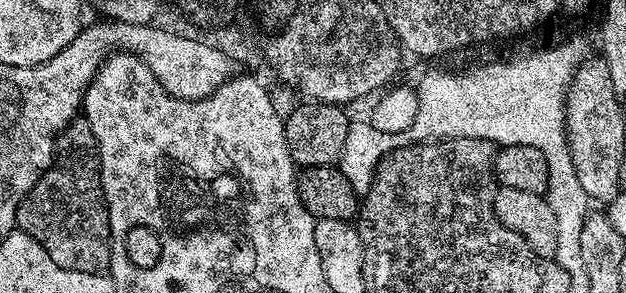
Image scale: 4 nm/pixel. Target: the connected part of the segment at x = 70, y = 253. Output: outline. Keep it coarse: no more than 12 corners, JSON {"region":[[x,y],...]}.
{"region":[[91,136],[59,139],[16,225],[102,274],[112,233]]}

